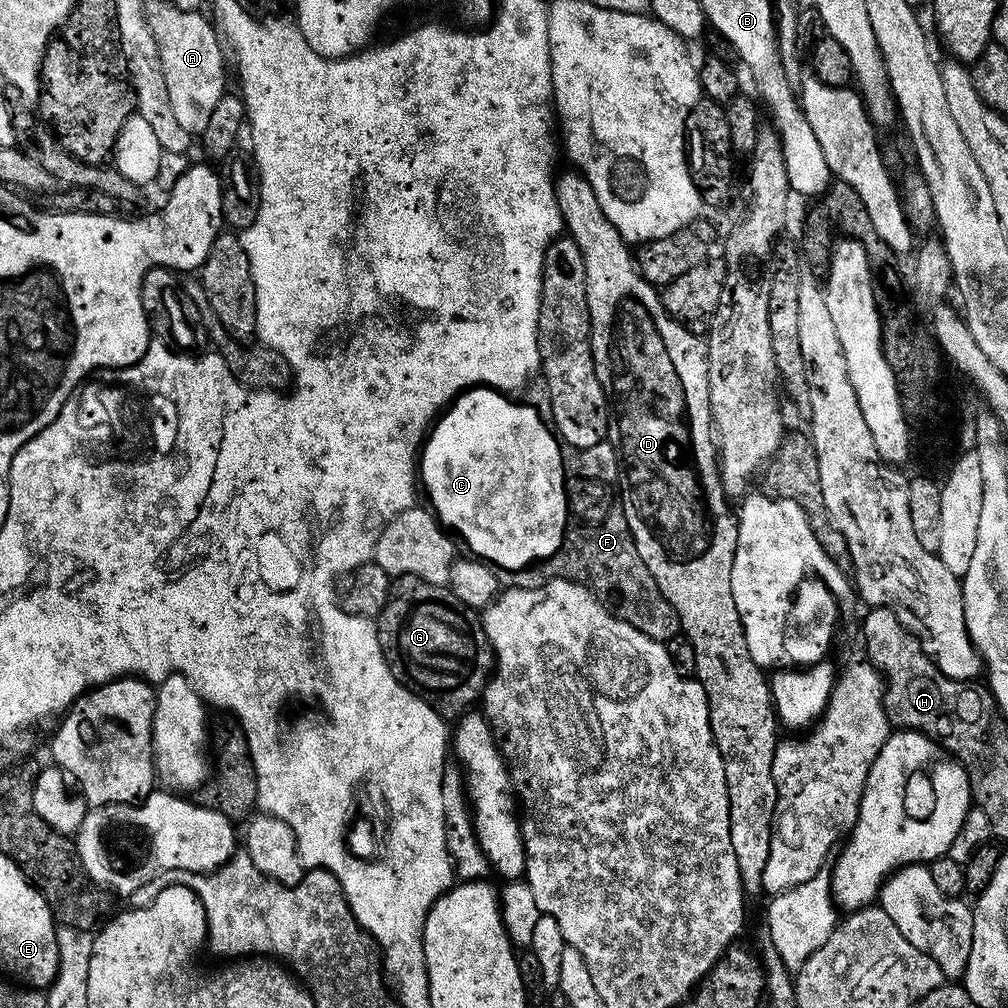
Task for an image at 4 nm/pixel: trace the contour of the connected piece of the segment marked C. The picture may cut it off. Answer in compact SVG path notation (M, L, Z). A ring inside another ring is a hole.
M474 392L460 400L458 408L454 408L450 416L441 415L427 433L432 444L423 441L418 456L418 476L428 476L426 488L432 488L431 496L436 496L431 511L441 525L462 534L475 557L495 567L513 570L532 556L544 557L544 552L556 548L560 524L564 524L564 496L560 496L559 490L560 466L552 442L554 435L550 428L540 426L532 412L510 406L498 396L484 396L482 392ZM532 538L540 542L531 544Z

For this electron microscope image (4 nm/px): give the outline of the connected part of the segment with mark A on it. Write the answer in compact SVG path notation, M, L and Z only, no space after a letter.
M168 2L168 4L149 3L146 8L146 13L148 25L151 26L154 38L158 42L158 50L162 58L162 74L166 78L166 94L170 96L170 110L174 110L174 118L178 121L178 126L182 126L182 130L186 130L190 134L201 134L201 132L206 130L206 122L210 119L210 112L214 110L214 106L218 105L219 100L226 94L226 88L224 88L224 60L226 64L226 58L222 53L222 46L218 41L218 33L214 27L213 21L209 19L209 17L207 20L202 14L203 11L178 8L175 3L172 2Z

